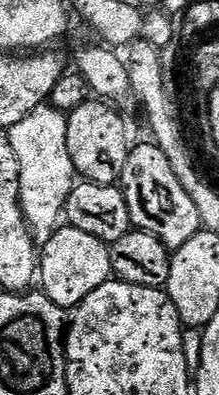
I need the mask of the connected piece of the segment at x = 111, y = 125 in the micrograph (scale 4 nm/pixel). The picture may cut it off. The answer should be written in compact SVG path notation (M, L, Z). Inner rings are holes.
M86 102L75 108L72 112L72 148L77 168L87 180L96 183L118 183L121 180L122 170L130 163L130 150L134 147L134 139L130 136L130 127L126 119L114 107L109 107L109 102Z

